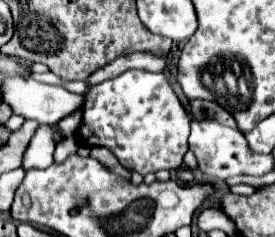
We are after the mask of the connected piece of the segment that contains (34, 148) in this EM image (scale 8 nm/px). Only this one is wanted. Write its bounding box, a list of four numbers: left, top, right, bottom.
[23,125,55,169]

